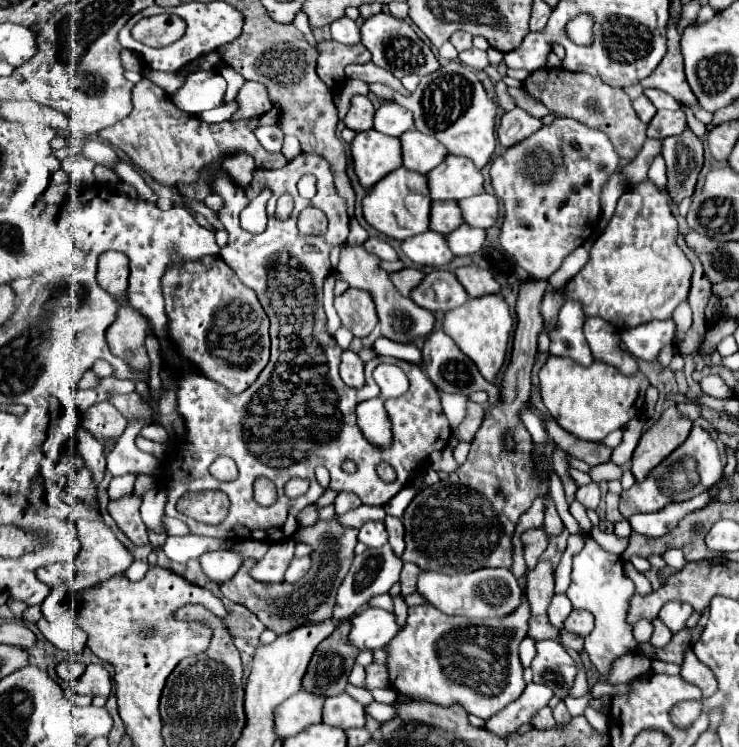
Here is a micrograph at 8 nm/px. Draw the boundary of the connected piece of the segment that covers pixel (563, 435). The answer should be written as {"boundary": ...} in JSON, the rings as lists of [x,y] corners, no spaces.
{"boundary":[[[549,419],[547,421],[547,433],[549,437],[569,455],[585,461],[589,467],[595,467],[595,465],[601,465],[601,463],[607,463],[609,457],[611,457],[611,449],[605,445],[605,443],[593,443],[593,441],[583,441],[583,439],[577,439],[575,435],[567,433],[565,429],[561,429],[555,419]]]}

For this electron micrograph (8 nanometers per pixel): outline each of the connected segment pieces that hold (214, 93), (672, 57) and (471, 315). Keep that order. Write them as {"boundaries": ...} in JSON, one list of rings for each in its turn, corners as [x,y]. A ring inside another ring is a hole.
{"boundaries":[[[[199,70],[187,75],[184,85],[171,95],[171,101],[181,111],[199,115],[203,111],[223,105],[225,89],[227,89],[227,81],[219,72]],[[193,77],[199,77],[199,79],[193,79]]],[[[669,23],[667,29],[667,55],[663,57],[663,61],[659,63],[659,67],[643,81],[639,81],[643,87],[657,87],[665,93],[669,93],[675,101],[679,101],[681,105],[687,107],[699,107],[699,101],[695,99],[685,73],[683,73],[683,55],[681,55],[681,47],[679,47],[679,31],[677,31],[677,23]]],[[[483,295],[477,299],[469,299],[463,307],[457,307],[445,315],[443,331],[457,343],[457,347],[469,355],[469,359],[475,361],[481,375],[493,383],[497,373],[501,371],[507,347],[509,347],[509,335],[513,329],[513,317],[509,311],[507,301],[501,295]]]]}

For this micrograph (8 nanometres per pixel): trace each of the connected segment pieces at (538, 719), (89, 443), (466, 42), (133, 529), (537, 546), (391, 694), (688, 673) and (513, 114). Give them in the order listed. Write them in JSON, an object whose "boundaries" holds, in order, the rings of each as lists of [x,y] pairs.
{"boundaries":[[[[545,706],[536,714],[532,720],[532,724],[534,725],[534,728],[539,730],[551,729],[551,727],[554,727],[556,722],[553,718],[552,709]]],[[[79,425],[79,429],[77,429],[77,449],[79,449],[79,453],[85,459],[85,467],[89,467],[89,471],[91,471],[93,485],[99,487],[99,483],[103,481],[105,471],[107,471],[107,467],[105,467],[107,461],[105,461],[105,449],[103,449],[103,445],[97,439],[93,439],[93,435],[87,433]]],[[[457,31],[457,33],[453,33],[453,35],[451,35],[451,39],[449,39],[449,41],[455,45],[455,49],[457,49],[457,51],[465,51],[465,49],[469,49],[469,47],[471,47],[471,39],[473,39],[473,37],[471,37],[471,35],[467,35],[465,31]]],[[[125,495],[121,499],[109,501],[109,513],[111,517],[117,521],[119,529],[135,543],[135,545],[147,545],[147,527],[141,521],[139,515],[139,505],[141,505],[141,497],[137,495]]],[[[543,527],[529,529],[523,533],[523,545],[525,545],[525,563],[529,569],[533,569],[541,557],[541,553],[549,545],[549,535],[543,531]]],[[[375,689],[371,691],[375,701],[381,701],[381,703],[395,703],[397,701],[397,691],[395,689]]],[[[691,649],[685,653],[685,661],[681,665],[681,677],[687,683],[699,687],[705,697],[711,697],[717,691],[717,679],[713,675],[713,671],[707,665],[703,665]]],[[[515,107],[513,111],[507,111],[503,115],[497,135],[501,145],[507,149],[507,147],[513,147],[515,143],[521,143],[527,135],[533,135],[535,131],[539,131],[539,127],[543,127],[541,119],[529,115],[521,107]]]]}

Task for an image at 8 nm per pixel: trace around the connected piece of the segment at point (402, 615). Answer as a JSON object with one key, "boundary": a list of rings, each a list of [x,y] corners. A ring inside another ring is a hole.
{"boundary":[[[393,595],[393,603],[395,603],[395,615],[397,615],[397,621],[401,623],[401,627],[405,625],[405,619],[407,619],[407,603],[403,599],[403,595]]]}

